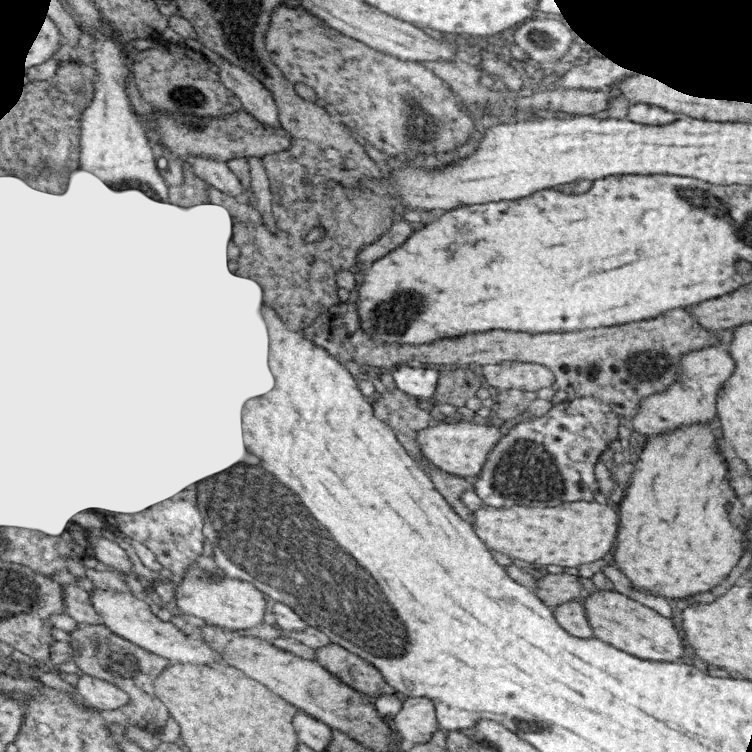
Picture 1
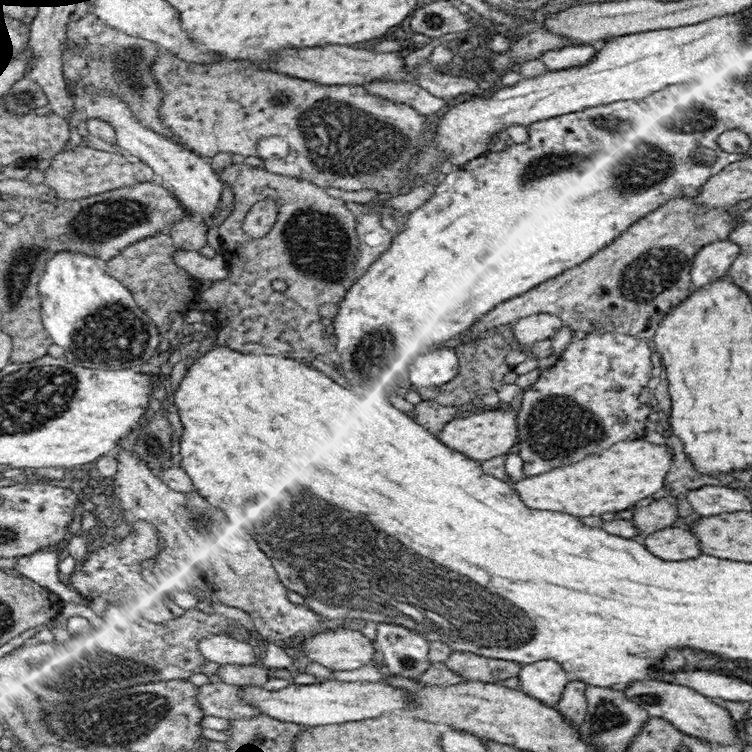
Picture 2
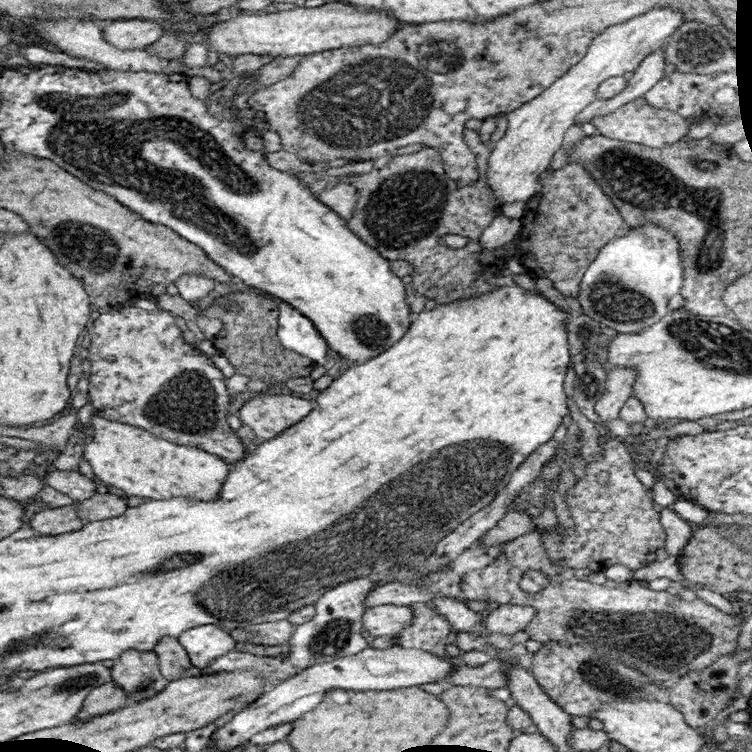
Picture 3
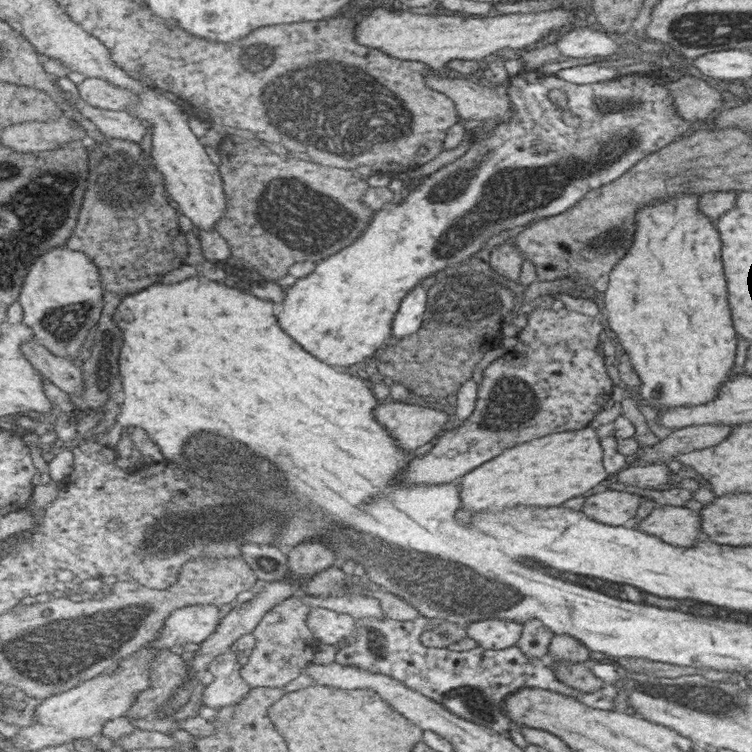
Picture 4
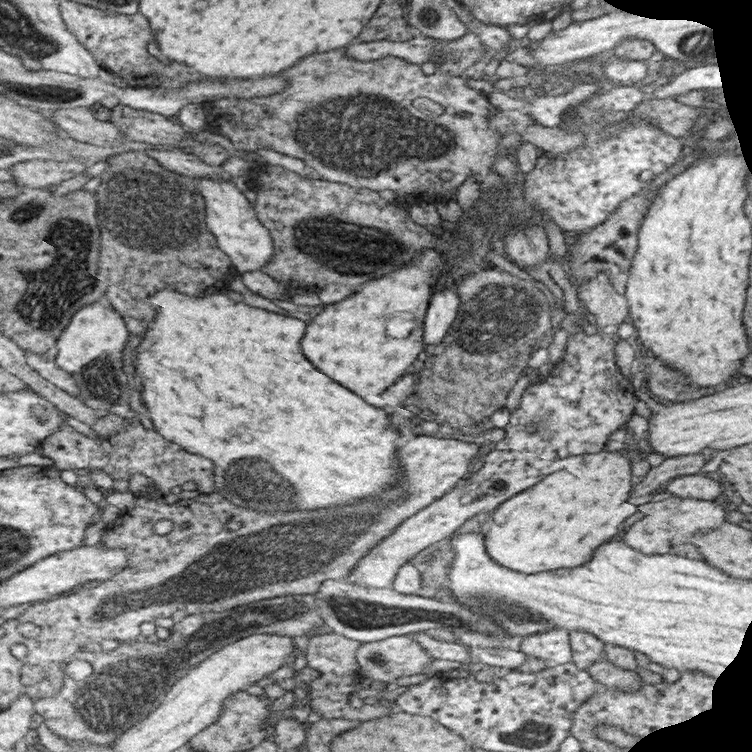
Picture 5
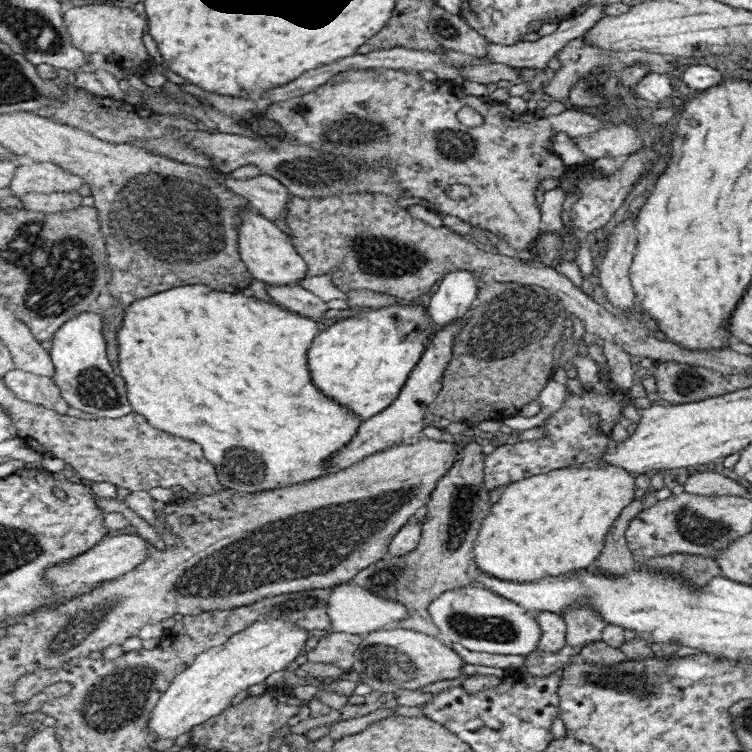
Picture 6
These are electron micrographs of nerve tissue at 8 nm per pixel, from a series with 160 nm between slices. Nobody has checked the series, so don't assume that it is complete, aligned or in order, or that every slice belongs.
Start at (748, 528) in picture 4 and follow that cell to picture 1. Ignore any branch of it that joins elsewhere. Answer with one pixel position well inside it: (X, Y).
(628, 627)

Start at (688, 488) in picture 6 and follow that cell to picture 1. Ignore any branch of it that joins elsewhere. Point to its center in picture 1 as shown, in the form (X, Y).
(556, 590)

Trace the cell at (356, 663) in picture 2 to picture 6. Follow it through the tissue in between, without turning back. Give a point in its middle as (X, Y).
(390, 661)

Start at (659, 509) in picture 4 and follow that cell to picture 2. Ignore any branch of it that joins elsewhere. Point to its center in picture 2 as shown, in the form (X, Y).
(668, 544)

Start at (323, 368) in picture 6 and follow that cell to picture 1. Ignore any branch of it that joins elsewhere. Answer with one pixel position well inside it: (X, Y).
(630, 249)

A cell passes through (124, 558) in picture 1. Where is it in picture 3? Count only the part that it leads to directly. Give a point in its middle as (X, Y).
(510, 618)

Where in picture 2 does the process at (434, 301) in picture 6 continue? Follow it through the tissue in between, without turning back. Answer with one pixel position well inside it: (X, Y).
(436, 369)

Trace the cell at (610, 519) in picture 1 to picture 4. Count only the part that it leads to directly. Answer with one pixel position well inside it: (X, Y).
(546, 472)

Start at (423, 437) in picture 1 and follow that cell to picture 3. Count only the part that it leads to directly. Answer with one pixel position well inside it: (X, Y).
(265, 416)

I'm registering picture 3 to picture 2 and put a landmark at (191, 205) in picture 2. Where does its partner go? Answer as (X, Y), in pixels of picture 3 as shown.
(538, 159)

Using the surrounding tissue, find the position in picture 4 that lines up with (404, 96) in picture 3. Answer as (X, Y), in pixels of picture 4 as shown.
(288, 97)

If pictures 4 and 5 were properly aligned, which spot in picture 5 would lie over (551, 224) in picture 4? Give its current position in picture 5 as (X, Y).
(573, 240)

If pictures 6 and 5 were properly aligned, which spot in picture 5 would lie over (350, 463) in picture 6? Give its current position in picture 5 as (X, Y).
(357, 467)

